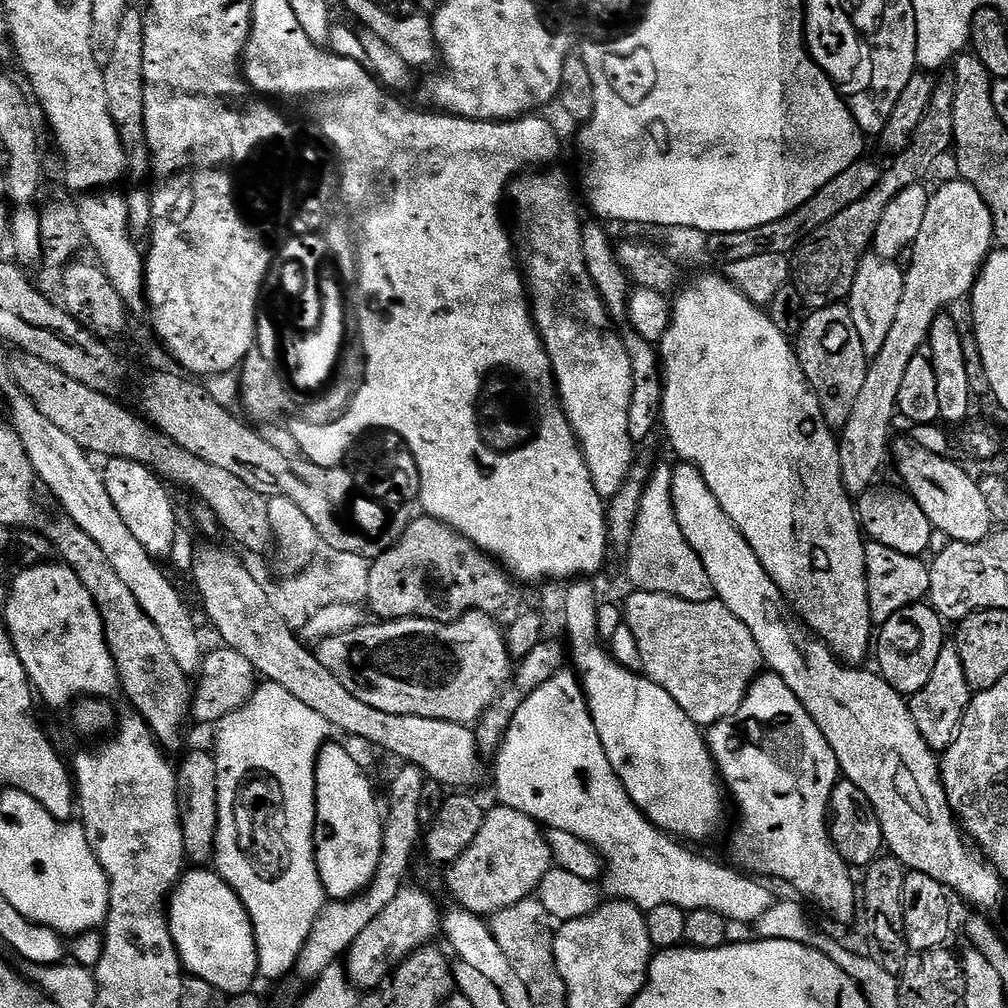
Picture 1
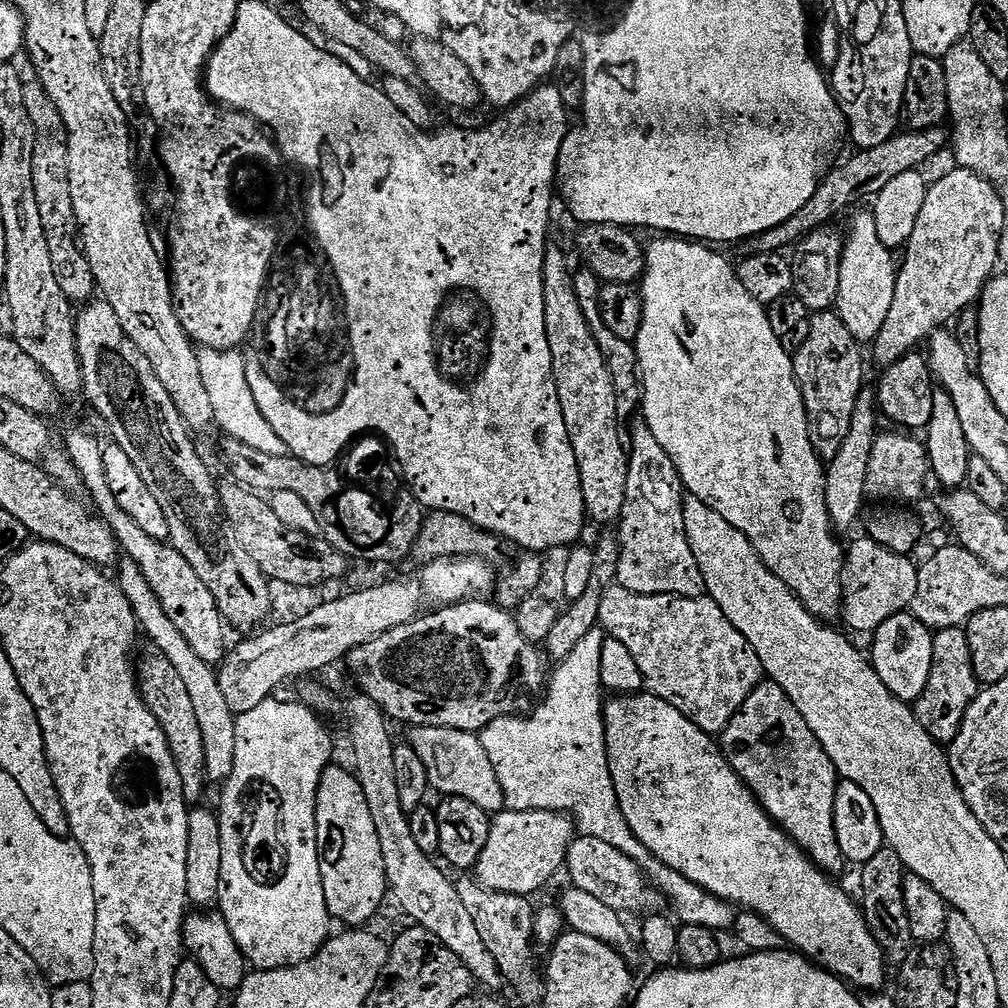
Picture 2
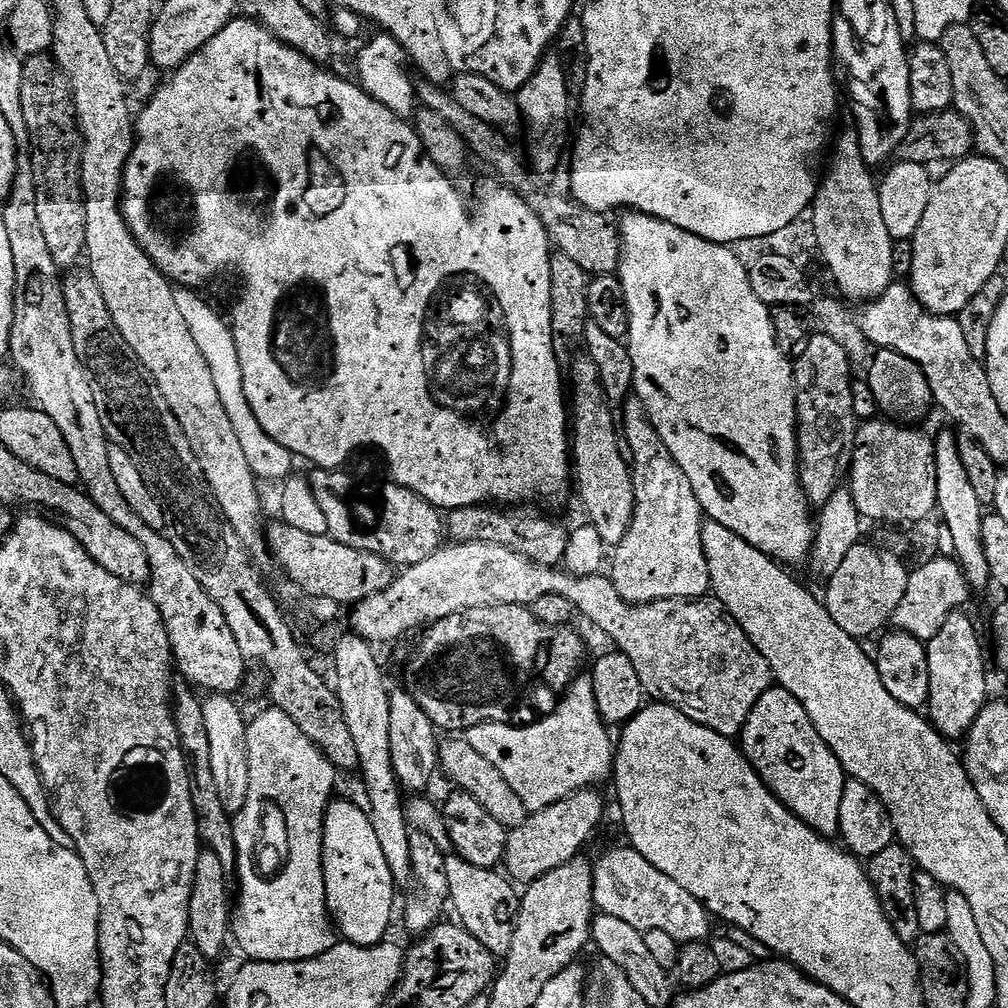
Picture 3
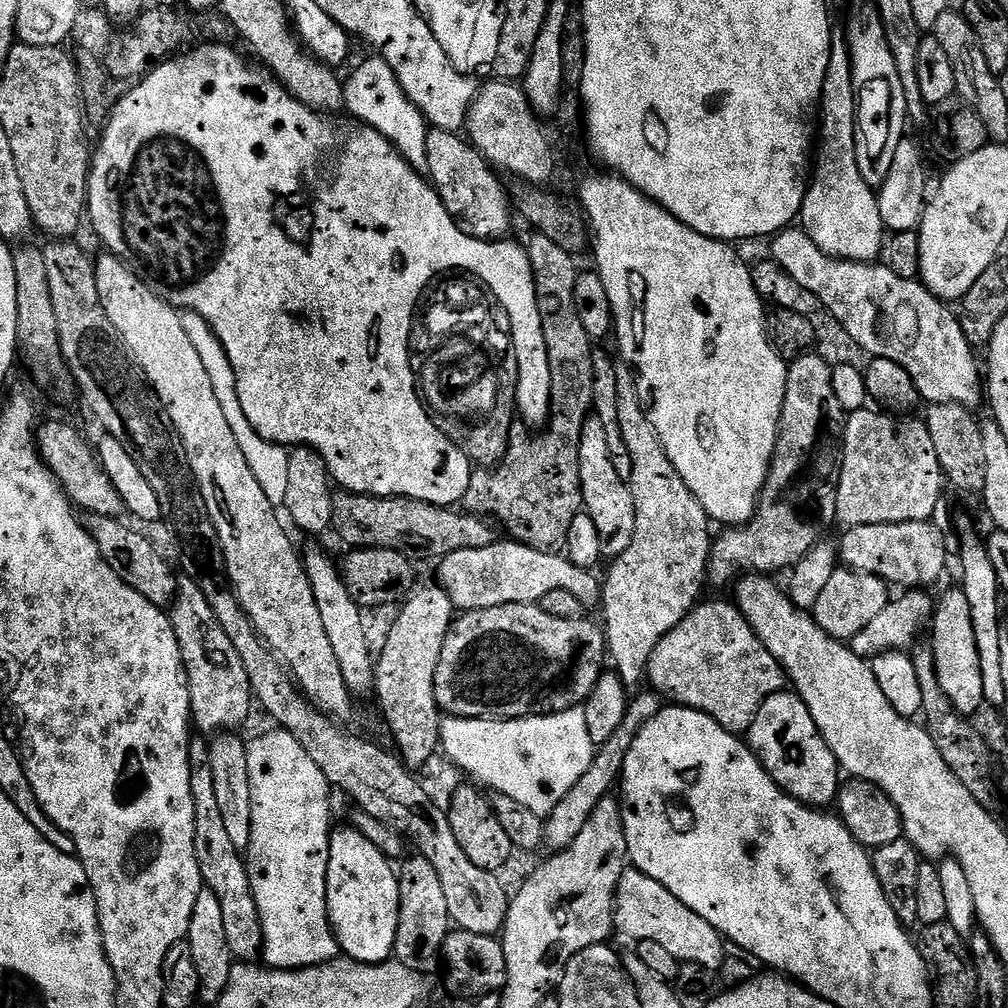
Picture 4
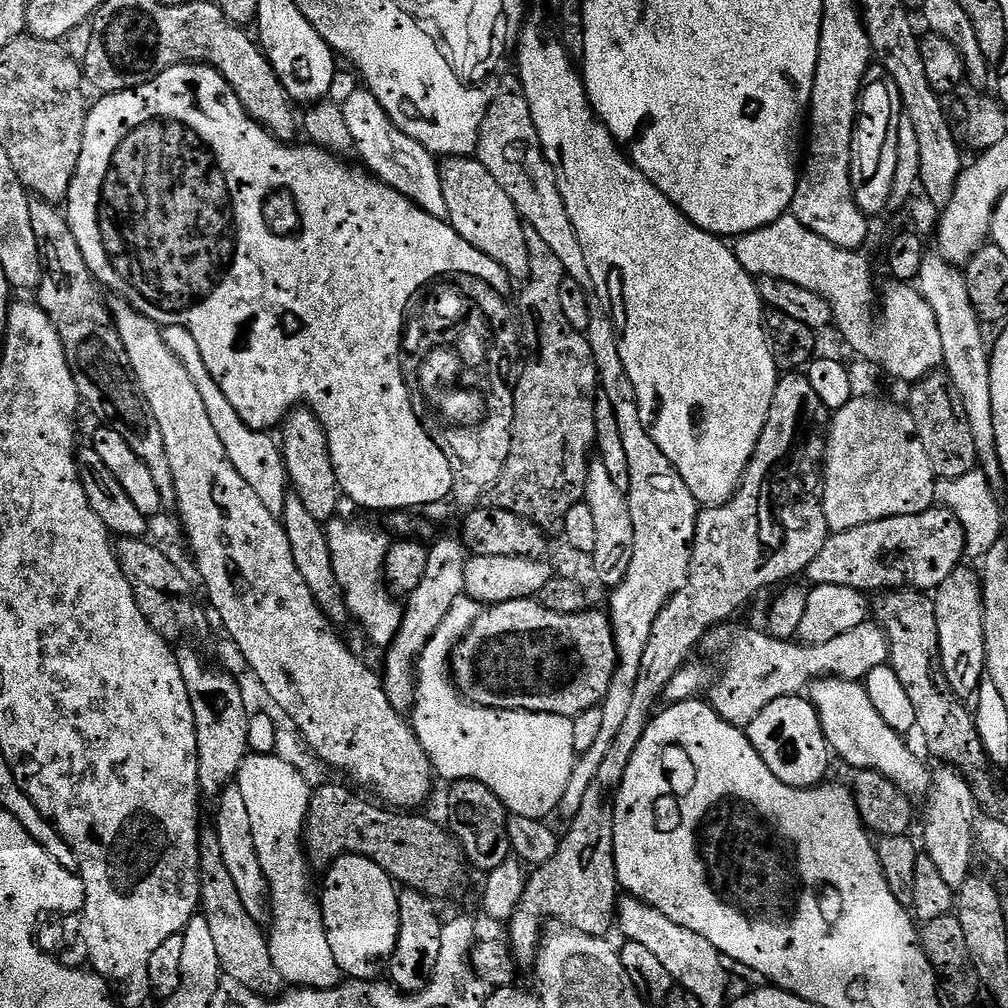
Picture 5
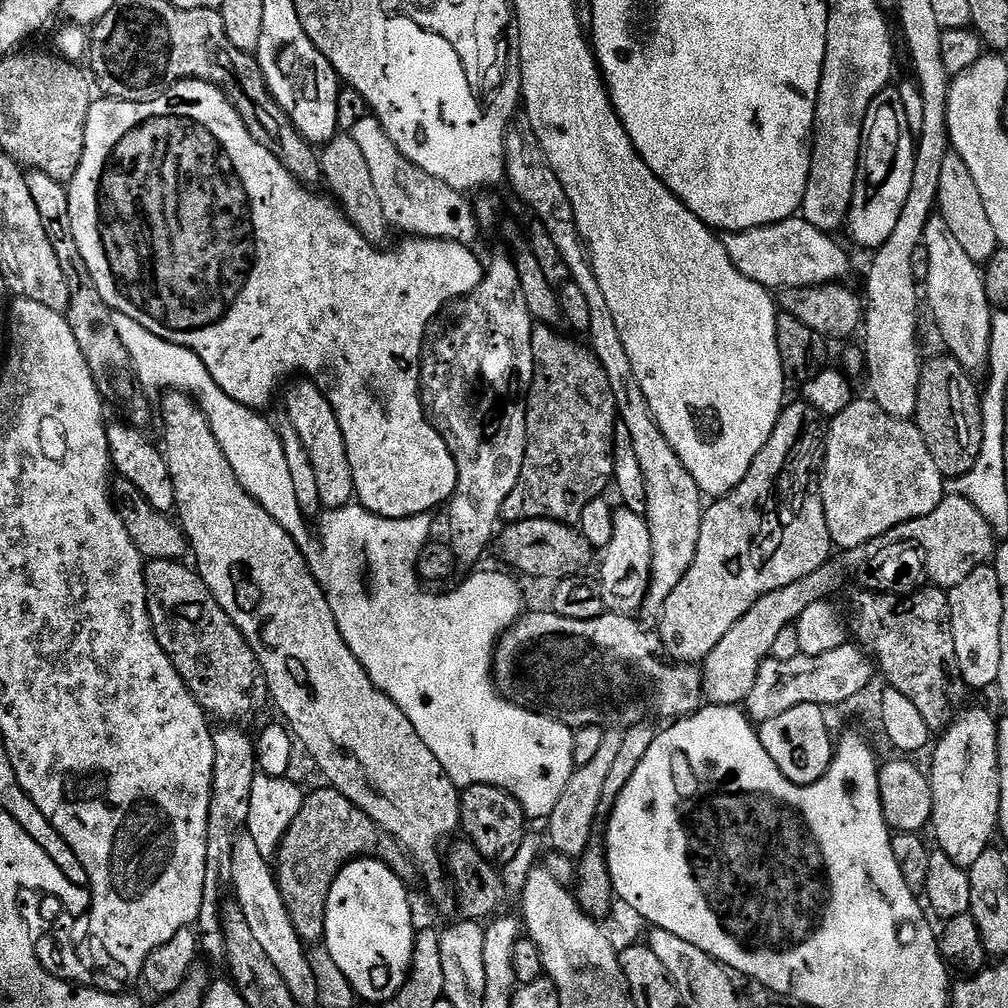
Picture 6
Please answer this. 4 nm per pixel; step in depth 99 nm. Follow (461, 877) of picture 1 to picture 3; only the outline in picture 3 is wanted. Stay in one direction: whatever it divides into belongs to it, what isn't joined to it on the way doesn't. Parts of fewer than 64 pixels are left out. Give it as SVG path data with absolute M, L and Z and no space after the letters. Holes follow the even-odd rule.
M596 790L574 792L557 804L533 811L522 826L508 833L508 848L502 861L503 867L508 867L507 875L513 881L527 886L552 870L558 870L558 866L566 866L566 862L585 851L584 843L591 838L596 824L603 820L604 800Z

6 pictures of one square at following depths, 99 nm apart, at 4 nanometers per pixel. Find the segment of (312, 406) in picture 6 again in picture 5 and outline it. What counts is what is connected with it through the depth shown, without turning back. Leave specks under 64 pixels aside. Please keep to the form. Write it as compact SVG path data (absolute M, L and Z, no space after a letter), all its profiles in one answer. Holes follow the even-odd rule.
M297 410L289 415L283 425L283 432L282 451L291 487L299 493L314 518L321 522L331 521L331 516L340 508L342 485L332 461L332 450L324 423L311 410Z

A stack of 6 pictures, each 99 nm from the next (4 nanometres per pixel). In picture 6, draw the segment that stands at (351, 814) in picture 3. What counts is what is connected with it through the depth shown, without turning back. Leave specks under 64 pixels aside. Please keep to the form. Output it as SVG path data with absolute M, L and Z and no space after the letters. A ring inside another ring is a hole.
M361 858L352 860L331 880L326 888L326 910L324 911L323 947L338 969L349 979L357 997L372 1004L387 1005L402 990L412 968L412 951L417 929L412 928L412 904L408 901L405 881L380 860Z

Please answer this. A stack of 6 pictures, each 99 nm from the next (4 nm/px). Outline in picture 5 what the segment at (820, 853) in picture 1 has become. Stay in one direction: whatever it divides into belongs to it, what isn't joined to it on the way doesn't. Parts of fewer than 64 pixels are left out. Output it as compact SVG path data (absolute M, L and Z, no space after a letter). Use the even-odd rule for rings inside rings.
M803 695L787 696L770 702L758 718L749 724L746 735L758 750L758 754L783 784L792 788L815 788L825 779L828 772L830 745L816 705Z

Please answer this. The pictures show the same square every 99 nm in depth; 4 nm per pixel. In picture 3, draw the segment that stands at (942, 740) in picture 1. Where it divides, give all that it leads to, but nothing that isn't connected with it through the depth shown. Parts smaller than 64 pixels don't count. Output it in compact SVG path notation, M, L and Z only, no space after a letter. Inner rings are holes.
M961 610L950 614L942 630L926 644L930 678L926 716L932 727L949 742L960 742L967 737L978 714L990 700L988 672L984 669L986 648L980 645L980 636L966 613Z

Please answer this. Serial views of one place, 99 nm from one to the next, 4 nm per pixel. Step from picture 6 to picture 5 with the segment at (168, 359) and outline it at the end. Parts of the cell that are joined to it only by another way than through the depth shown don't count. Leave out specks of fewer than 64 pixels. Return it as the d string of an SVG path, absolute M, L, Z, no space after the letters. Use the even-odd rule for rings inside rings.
M176 334L171 337L170 343L172 351L180 357L180 360L187 365L189 372L199 386L203 394L208 409L210 410L212 421L215 422L216 429L219 430L224 444L227 446L232 461L235 462L236 469L256 490L258 496L266 502L266 506L271 512L283 513L284 503L290 491L290 481L288 479L288 468L284 464L284 454L279 443L271 440L271 435L263 432L255 432L250 426L242 422L242 418L230 406L226 394L220 391L219 383L214 382L210 370L204 361L204 355L200 353L200 344L193 336Z

